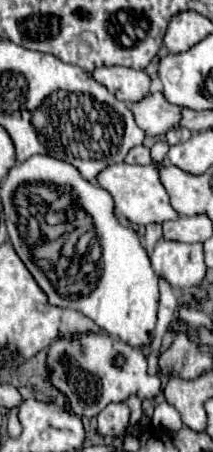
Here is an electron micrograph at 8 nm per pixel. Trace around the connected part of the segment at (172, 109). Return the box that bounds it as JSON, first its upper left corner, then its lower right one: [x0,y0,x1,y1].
[130,93,180,137]

